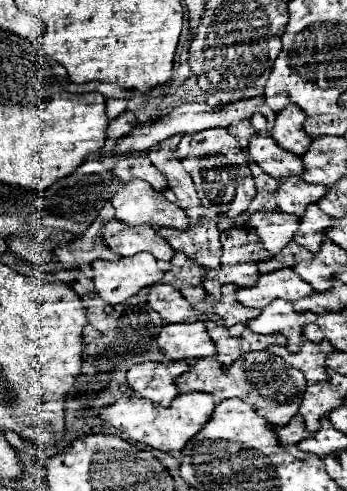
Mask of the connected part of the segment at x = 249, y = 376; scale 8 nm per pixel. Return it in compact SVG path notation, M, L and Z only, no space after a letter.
M247 352L233 366L221 368L215 358L197 360L189 372L179 376L177 386L183 394L187 392L209 392L221 400L241 398L257 408L263 418L269 418L275 426L285 426L299 410L303 394L307 390L307 380L303 372L287 364L283 358L271 352Z

